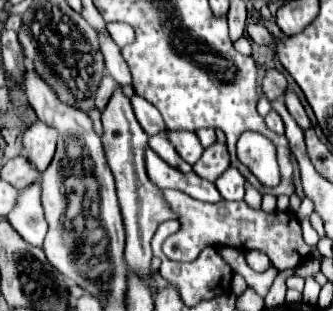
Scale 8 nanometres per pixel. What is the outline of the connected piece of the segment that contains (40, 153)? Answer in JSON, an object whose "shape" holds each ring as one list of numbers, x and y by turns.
{"shape":[[42,121,32,123,24,135,22,135,22,145,24,145,24,153,28,157,28,161,40,171,44,173,46,167,50,165,54,151,56,151,56,129,48,127]]}

